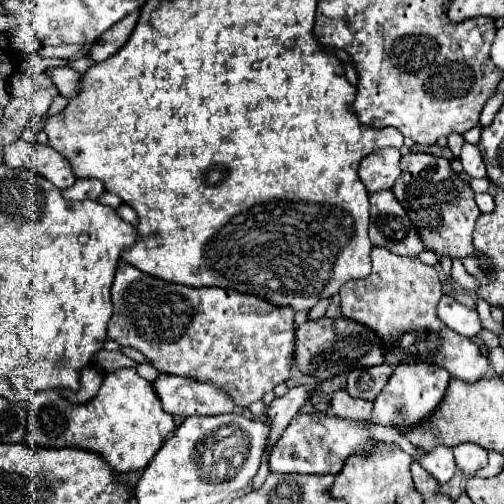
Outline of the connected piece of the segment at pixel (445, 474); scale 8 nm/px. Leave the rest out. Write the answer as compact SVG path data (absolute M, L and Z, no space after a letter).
M436 447L432 453L426 453L424 457L420 457L420 465L442 485L446 481L452 479L454 471L456 471L456 463L454 463L454 455L450 447Z

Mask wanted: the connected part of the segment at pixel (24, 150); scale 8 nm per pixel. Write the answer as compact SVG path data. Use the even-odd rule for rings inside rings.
M18 139L4 147L4 165L12 169L26 167L52 181L58 189L66 189L76 181L68 159L56 153L56 149L50 145L30 145L24 139Z

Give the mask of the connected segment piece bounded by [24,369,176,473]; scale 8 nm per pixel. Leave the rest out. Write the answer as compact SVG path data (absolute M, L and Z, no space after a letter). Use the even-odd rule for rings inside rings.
M134 369L108 373L98 395L84 405L62 401L58 391L40 391L24 403L24 409L28 413L28 445L46 449L78 447L92 451L104 457L114 473L144 469L176 427L172 415L168 415L162 409L160 399L156 399L152 383L142 379Z

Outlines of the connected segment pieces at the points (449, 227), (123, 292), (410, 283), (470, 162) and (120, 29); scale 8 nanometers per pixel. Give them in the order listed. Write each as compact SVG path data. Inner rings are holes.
M426 153L404 155L402 175L396 179L392 193L396 195L400 205L404 205L414 225L420 229L420 237L424 237L424 245L428 245L430 251L458 259L478 255L472 243L472 229L480 215L474 203L474 191L452 171L448 159Z
M118 261L118 269L116 269L116 279L112 285L112 305L114 305L114 315L108 323L108 337L114 339L116 343L120 343L122 347L134 347L138 349L150 363L154 369L164 371L164 373L172 373L172 375L182 375L182 377L196 377L200 381L208 381L208 383L216 383L224 389L228 389L228 393L232 393L232 399L236 401L236 405L248 407L252 401L262 399L262 395L266 391L272 391L278 383L286 383L290 377L290 369L292 369L292 349L294 349L294 311L292 309L272 309L268 303L264 303L264 299L260 297L248 297L242 293L232 293L232 291L224 291L224 289L216 289L216 287L186 287L186 285L176 285L176 283L166 283L162 279L156 279L148 273L142 273L140 269L132 267L126 261Z
M374 247L372 249L372 273L366 279L348 281L340 289L340 299L342 299L340 305L342 305L342 313L346 319L362 323L364 327L368 327L370 331L374 331L380 337L382 349L384 349L384 363L388 363L388 365L414 363L414 357L418 357L418 361L434 363L434 365L448 369L448 373L452 377L462 379L462 381L484 379L488 365L490 365L488 359L478 351L478 347L468 337L452 331L436 315L438 301L442 299L440 287L442 287L442 283L440 283L436 267L422 263L418 257L394 255L392 251L388 251L384 247Z
M464 143L460 161L462 161L462 165L464 165L464 171L466 171L470 177L486 177L484 161L482 161L480 151L478 151L476 145L472 145L472 143Z
M140 9L134 11L134 13L130 13L128 17L124 17L124 19L118 21L116 25L112 25L112 29L108 29L108 33L104 33L104 37L100 37L100 39L90 47L88 57L92 57L96 63L100 63L100 61L108 59L110 55L114 55L114 53L128 41L128 37L132 35L138 17L140 17Z

